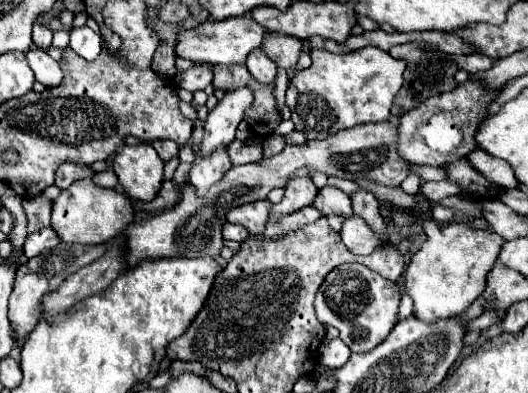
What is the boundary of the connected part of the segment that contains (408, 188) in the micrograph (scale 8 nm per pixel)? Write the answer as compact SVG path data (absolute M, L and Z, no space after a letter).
M409 174L409 176L401 182L401 190L403 190L403 192L407 192L407 194L417 194L417 192L419 192L419 184L421 184L419 176Z

